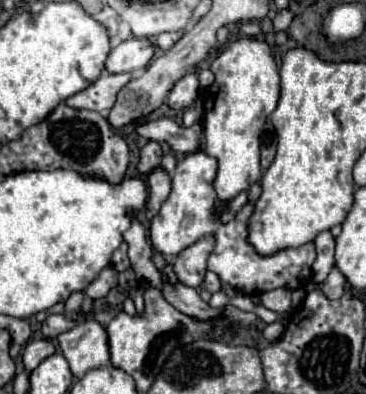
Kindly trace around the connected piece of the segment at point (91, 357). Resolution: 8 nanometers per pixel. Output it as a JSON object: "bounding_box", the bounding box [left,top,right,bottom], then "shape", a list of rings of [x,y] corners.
{"bounding_box":[56,320,110,378],"shape":[[[94,320],[76,324],[72,330],[60,334],[56,342],[68,360],[74,378],[84,376],[92,368],[110,364],[106,330]]]}

